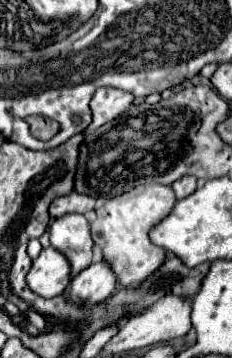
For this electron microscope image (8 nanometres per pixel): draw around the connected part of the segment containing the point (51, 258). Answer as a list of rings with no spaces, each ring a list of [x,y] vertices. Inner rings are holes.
[[[47,247],[33,261],[27,275],[27,285],[41,297],[57,297],[65,291],[71,279],[71,265],[55,247]]]

